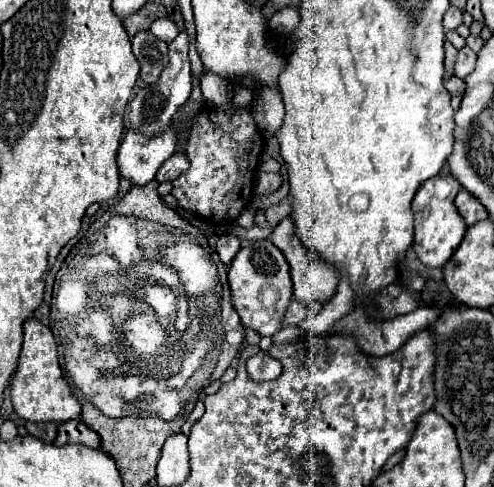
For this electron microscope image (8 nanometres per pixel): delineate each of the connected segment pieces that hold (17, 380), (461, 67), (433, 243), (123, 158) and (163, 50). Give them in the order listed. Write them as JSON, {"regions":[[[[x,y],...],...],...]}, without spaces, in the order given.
{"regions":[[[[34,317],[24,321],[24,343],[22,343],[20,359],[18,359],[18,369],[10,383],[10,397],[14,403],[16,415],[26,421],[64,423],[64,421],[80,417],[80,403],[74,397],[68,381],[64,379],[60,363],[58,363],[54,335],[52,335],[50,327],[42,325]]],[[[464,45],[464,47],[458,51],[458,55],[456,55],[454,75],[460,77],[460,79],[464,79],[468,73],[472,73],[474,63],[476,63],[476,53],[474,53],[468,45]]],[[[442,171],[428,181],[424,181],[412,201],[412,211],[414,211],[414,221],[416,221],[416,237],[412,249],[416,251],[418,259],[426,267],[442,267],[458,249],[464,233],[466,233],[466,223],[460,219],[456,207],[454,207],[454,197],[462,189],[458,179],[450,175],[448,171]]],[[[170,127],[166,133],[146,137],[140,133],[126,133],[118,149],[118,171],[132,185],[148,185],[158,167],[176,151],[176,131]]],[[[140,31],[132,39],[132,51],[140,63],[140,79],[148,85],[156,83],[168,63],[168,43],[152,39],[150,31]]]]}

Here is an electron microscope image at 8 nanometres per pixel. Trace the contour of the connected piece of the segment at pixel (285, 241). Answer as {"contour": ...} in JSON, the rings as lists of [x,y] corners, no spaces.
{"contour":[[[290,217],[282,219],[282,221],[276,225],[276,229],[272,231],[272,237],[270,237],[270,239],[272,239],[272,243],[284,253],[284,257],[286,257],[286,261],[288,261],[288,265],[290,265],[290,275],[292,275],[292,283],[294,283],[294,289],[292,289],[294,295],[292,295],[292,299],[294,299],[294,301],[300,301],[300,303],[308,303],[312,311],[316,311],[318,307],[322,307],[324,303],[328,303],[328,301],[334,297],[334,293],[336,293],[340,275],[338,275],[338,271],[336,271],[330,263],[326,263],[324,259],[320,259],[320,261],[314,261],[314,259],[312,259],[310,251],[304,247],[304,243],[300,243],[300,239],[298,239],[296,233],[294,233],[294,221],[292,221]]]}

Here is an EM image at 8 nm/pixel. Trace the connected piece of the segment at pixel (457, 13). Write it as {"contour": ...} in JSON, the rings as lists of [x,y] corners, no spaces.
{"contour":[[[450,5],[448,11],[444,13],[444,29],[456,29],[458,25],[462,25],[462,11]]]}

